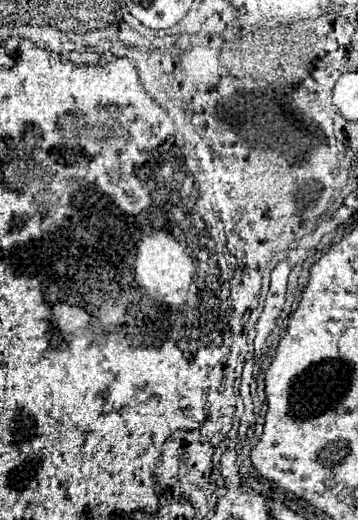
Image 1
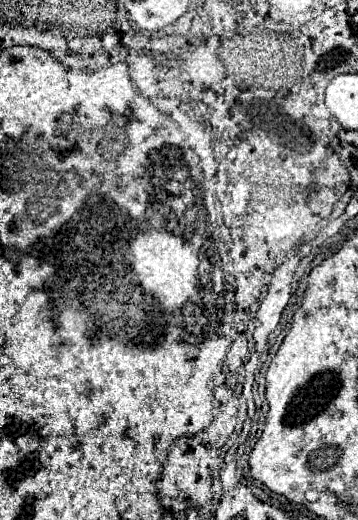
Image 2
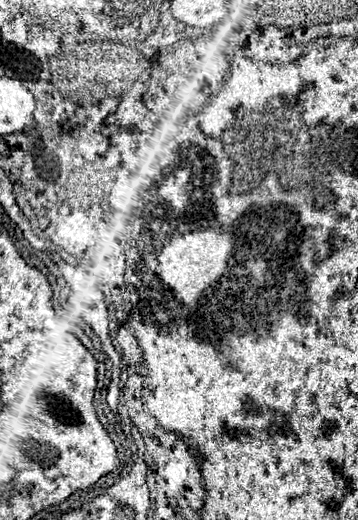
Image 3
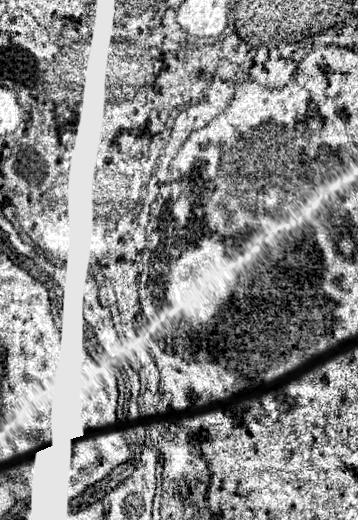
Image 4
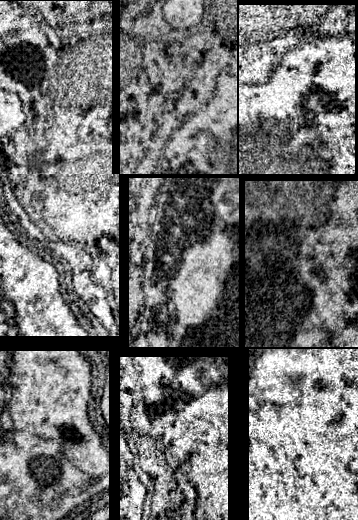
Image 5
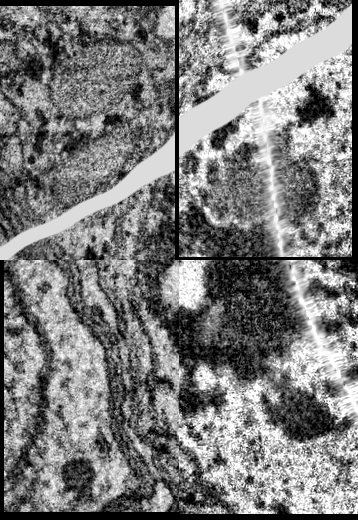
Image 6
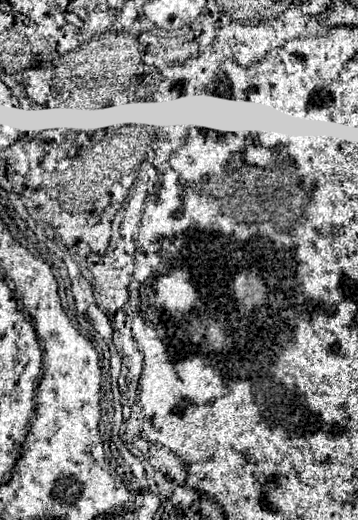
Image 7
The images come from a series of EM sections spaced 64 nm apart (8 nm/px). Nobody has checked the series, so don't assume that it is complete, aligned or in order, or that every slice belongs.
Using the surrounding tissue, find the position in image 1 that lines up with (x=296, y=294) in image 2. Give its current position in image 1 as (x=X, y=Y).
(x=293, y=293)

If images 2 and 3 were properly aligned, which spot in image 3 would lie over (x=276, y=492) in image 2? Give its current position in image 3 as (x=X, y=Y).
(x=85, y=484)

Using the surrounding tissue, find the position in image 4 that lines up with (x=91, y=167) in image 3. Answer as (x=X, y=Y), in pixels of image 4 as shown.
(x=102, y=175)

